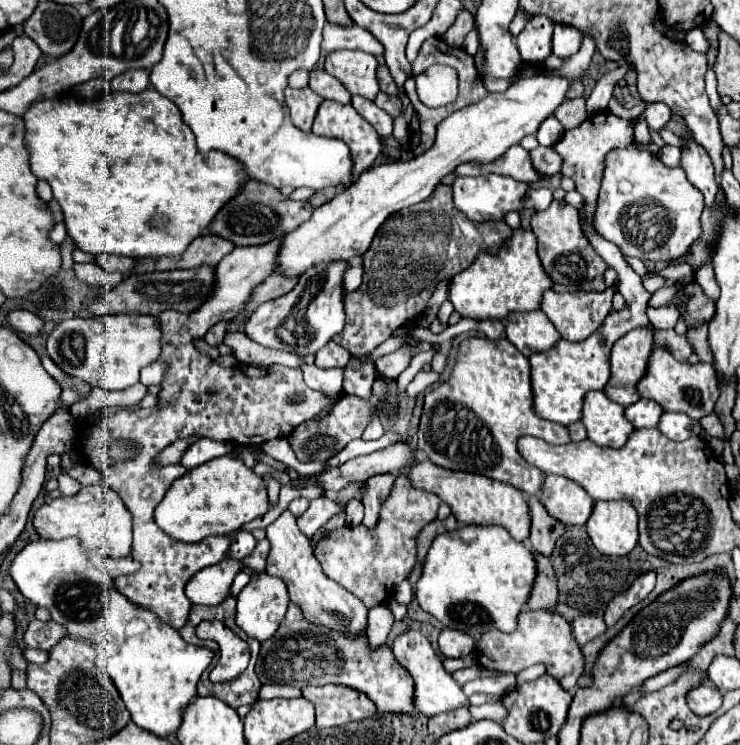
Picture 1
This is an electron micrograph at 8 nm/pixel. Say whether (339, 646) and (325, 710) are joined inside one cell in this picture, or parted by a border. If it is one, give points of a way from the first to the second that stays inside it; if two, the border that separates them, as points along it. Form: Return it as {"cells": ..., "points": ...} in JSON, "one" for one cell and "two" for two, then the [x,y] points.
{"cells":"two","points":[[302,688],[308,685],[346,685],[346,687],[351,687],[352,689],[357,689],[358,691],[365,693],[376,704],[377,712]]}

